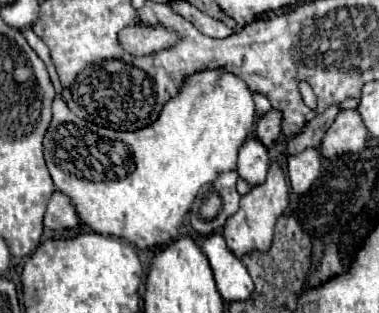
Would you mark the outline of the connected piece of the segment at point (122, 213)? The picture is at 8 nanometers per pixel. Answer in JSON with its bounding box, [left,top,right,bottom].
[23,28,255,248]

